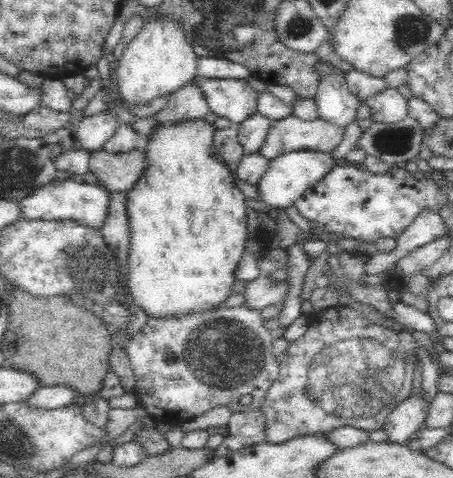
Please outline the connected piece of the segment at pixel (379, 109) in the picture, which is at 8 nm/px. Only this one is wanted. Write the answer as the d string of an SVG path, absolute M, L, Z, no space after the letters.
M398 89L386 90L367 98L365 102L371 110L371 119L376 122L394 124L407 117L408 100Z

